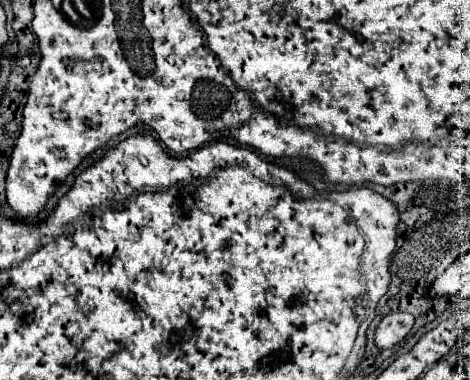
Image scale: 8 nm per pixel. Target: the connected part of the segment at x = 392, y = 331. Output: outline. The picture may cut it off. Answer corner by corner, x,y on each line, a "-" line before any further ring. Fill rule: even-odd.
389,313
383,317
375,331
375,345
379,349
393,349
397,343
405,339
405,335
413,327
413,315
409,313

